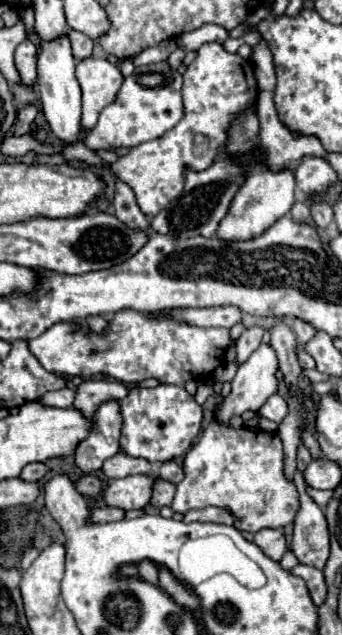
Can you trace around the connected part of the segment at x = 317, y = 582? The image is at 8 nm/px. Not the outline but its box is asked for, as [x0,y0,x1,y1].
[292,565,326,607]

